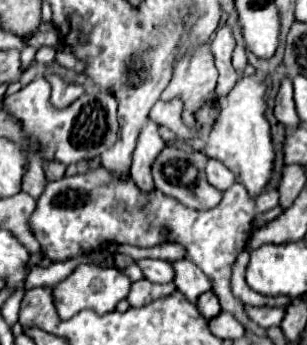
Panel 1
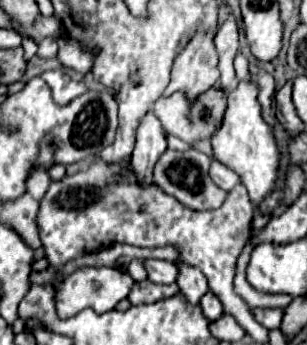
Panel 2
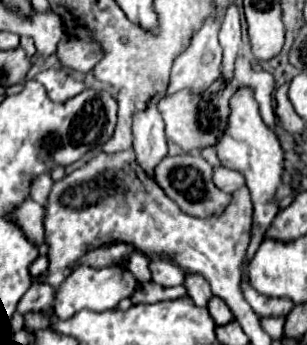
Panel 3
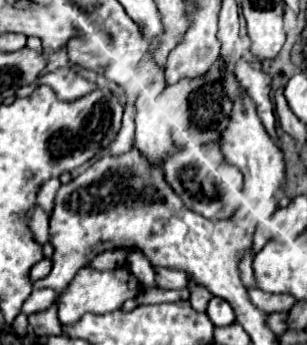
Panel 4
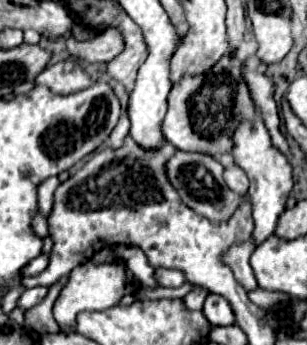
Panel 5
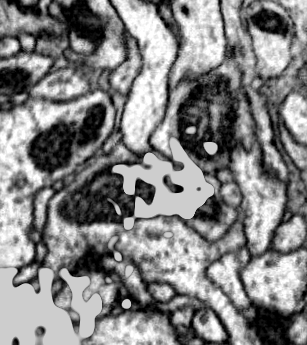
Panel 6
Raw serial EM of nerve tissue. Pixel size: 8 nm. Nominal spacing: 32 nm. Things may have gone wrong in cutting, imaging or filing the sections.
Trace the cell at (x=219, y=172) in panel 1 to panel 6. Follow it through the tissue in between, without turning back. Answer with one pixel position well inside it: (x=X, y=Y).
(x=232, y=195)

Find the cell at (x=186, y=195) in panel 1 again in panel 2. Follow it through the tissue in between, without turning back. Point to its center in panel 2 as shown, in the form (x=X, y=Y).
(x=185, y=175)

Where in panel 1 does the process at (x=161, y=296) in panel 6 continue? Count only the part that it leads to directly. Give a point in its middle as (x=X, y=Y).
(x=160, y=272)

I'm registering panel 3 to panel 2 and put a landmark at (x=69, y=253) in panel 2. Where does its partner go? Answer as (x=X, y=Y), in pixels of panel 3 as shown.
(x=70, y=252)

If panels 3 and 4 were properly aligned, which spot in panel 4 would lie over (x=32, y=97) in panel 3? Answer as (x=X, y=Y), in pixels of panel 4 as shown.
(x=41, y=98)

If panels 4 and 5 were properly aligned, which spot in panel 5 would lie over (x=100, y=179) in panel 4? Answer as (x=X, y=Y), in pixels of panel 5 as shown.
(x=96, y=176)

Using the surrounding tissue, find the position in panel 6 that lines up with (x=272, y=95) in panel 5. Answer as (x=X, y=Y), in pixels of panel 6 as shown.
(x=266, y=110)

